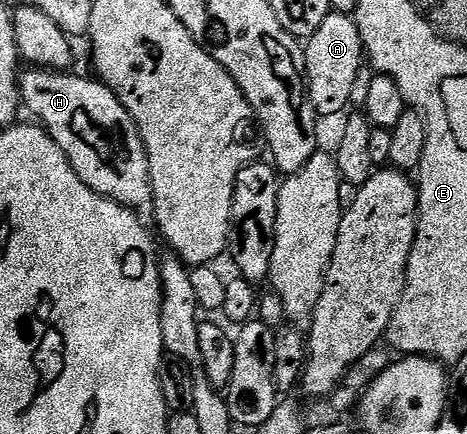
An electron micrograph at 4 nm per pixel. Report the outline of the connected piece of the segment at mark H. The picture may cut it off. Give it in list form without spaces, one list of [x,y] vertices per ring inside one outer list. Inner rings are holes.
[[[42,66],[32,67],[19,77],[19,94],[24,109],[31,111],[36,121],[47,129],[47,133],[61,146],[65,158],[73,166],[77,178],[92,188],[98,196],[106,200],[116,200],[132,210],[150,209],[153,204],[151,194],[151,171],[147,161],[147,151],[139,136],[139,128],[125,110],[125,106],[115,97],[114,92],[98,78],[70,76],[67,70],[52,70]]]

